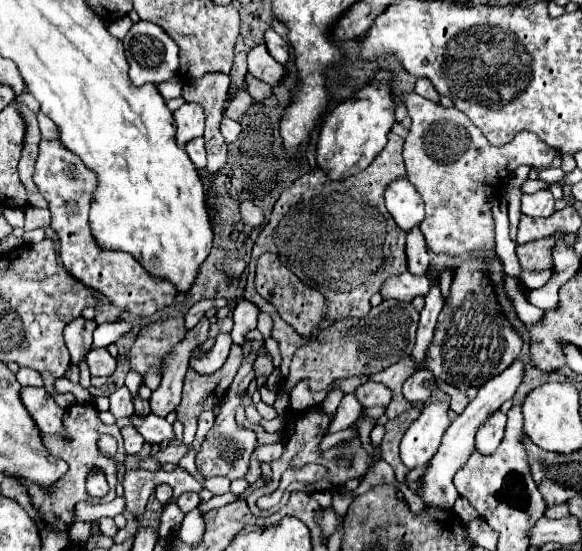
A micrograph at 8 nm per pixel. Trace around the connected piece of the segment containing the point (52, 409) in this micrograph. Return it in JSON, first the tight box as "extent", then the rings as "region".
{"extent":[21,388,65,434],"region":[[[21,388],[21,402],[43,434],[65,434],[61,422],[65,410],[55,404],[53,396],[45,388]]]}

